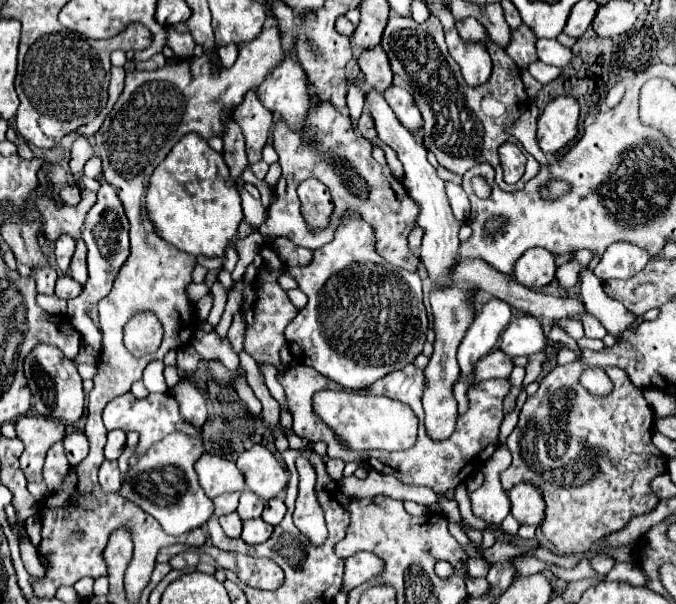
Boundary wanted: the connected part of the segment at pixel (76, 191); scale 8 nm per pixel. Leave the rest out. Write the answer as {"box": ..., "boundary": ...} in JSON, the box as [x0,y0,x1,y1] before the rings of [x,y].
{"box":[60,186,80,204],"boundary":[[[66,186],[62,192],[60,192],[60,198],[62,202],[66,204],[76,204],[80,200],[80,188],[78,186]]]}

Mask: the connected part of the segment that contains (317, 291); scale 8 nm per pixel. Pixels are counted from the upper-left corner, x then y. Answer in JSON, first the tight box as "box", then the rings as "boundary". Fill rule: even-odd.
{"box":[284,212,426,390],"boundary":[[[344,212],[334,240],[314,250],[314,260],[304,268],[288,268],[308,296],[308,304],[286,326],[284,334],[294,356],[302,364],[312,366],[326,378],[338,382],[348,390],[364,390],[386,374],[410,364],[426,342],[426,308],[422,304],[422,280],[408,270],[392,268],[376,252],[376,236],[372,226],[356,212]]]}

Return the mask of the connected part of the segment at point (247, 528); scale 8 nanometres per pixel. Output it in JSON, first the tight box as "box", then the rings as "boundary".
{"box":[242,518,272,546],"boundary":[[[254,518],[254,520],[246,520],[244,522],[244,530],[242,530],[242,540],[256,546],[260,542],[266,542],[272,534],[272,526],[266,524],[262,518]]]}

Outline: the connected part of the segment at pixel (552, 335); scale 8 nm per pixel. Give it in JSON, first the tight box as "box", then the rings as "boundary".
{"box":[549,326,581,355],"boundary":[[[554,326],[554,328],[551,328],[549,332],[549,340],[552,340],[552,342],[563,342],[566,344],[571,350],[581,355],[581,349],[579,348],[576,340],[572,339],[560,326]]]}

